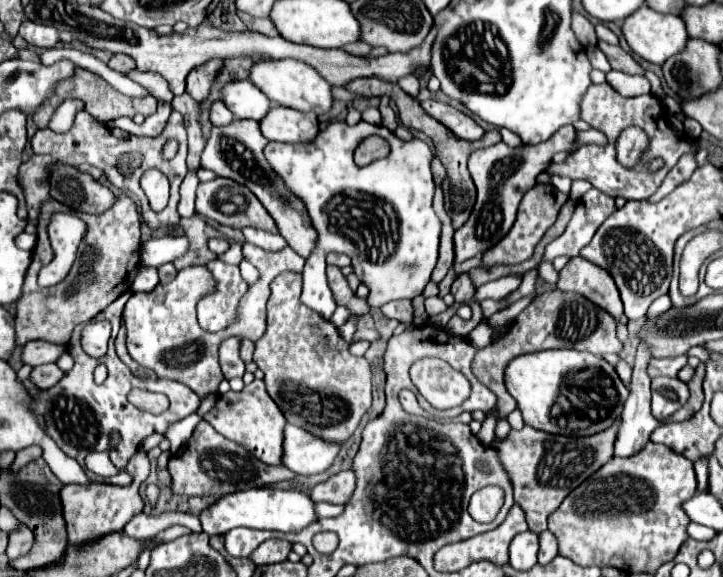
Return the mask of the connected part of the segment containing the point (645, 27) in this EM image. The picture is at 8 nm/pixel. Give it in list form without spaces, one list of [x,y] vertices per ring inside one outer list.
[[[643,4],[643,8],[639,8],[639,12],[633,12],[631,16],[627,16],[627,20],[623,20],[621,32],[629,44],[629,48],[641,56],[647,62],[653,64],[663,64],[667,58],[671,58],[673,54],[681,52],[687,44],[687,30],[685,30],[685,22],[679,16],[671,16],[671,14],[659,14],[651,8],[647,8]]]

